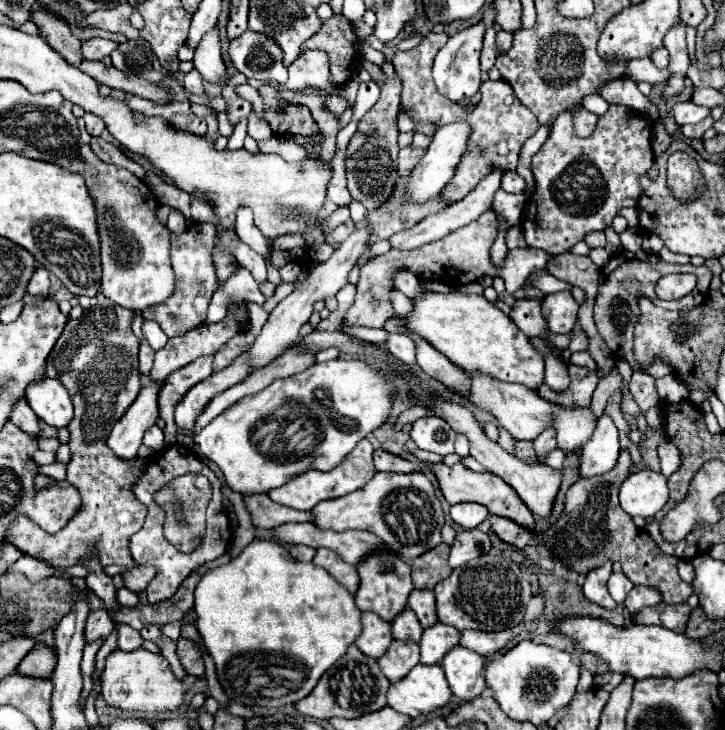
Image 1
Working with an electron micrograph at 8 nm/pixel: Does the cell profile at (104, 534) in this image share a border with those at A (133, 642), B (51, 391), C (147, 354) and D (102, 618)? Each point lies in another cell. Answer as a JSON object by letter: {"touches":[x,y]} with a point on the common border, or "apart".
{"A":"apart","B":{"touches":[70,398]},"C":{"touches":[138,356]},"D":"apart"}

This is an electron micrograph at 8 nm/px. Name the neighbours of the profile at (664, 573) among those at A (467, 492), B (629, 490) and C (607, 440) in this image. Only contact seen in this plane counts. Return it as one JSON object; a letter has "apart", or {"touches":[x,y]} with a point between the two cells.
{"A":{"touches":[512,519]},"B":{"touches":[618,499]},"C":{"touches":[604,473]}}

